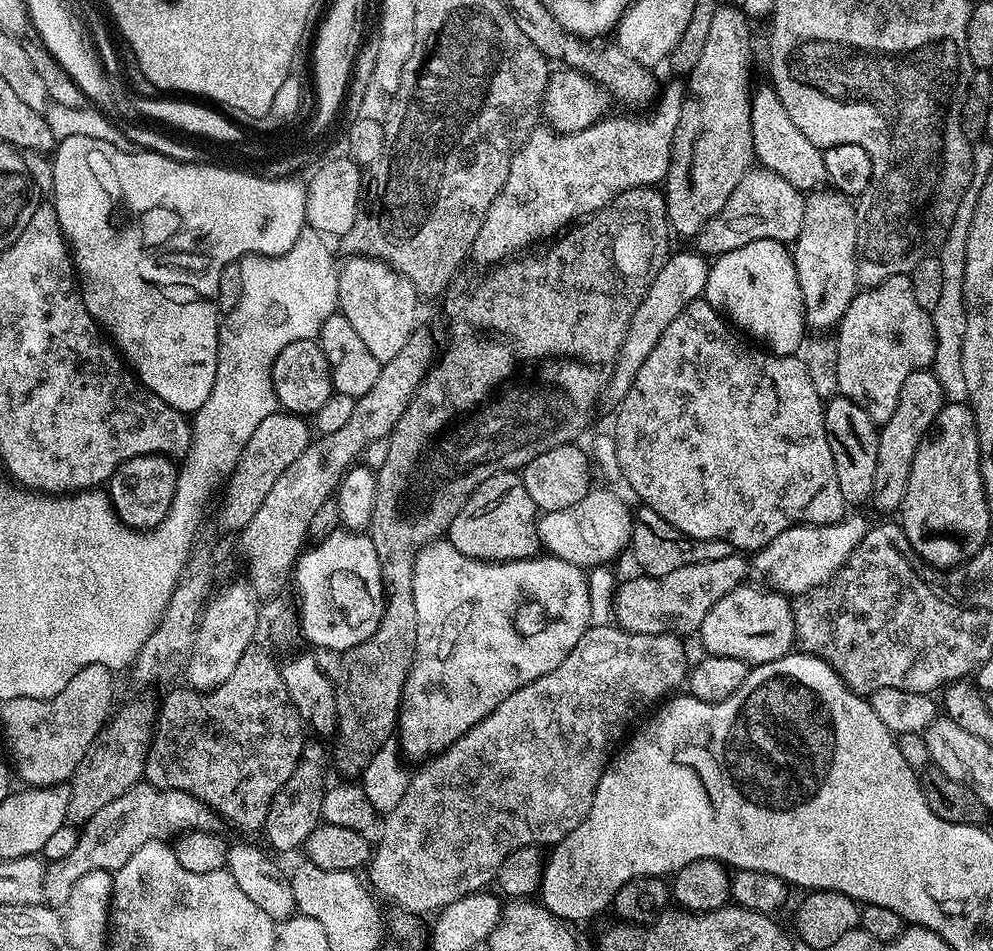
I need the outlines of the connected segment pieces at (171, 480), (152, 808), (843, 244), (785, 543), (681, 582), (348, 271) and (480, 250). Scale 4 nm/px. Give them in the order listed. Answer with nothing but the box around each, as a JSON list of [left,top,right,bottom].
[[106,454,178,530],[44,784,222,906],[791,190,858,333],[750,515,870,594],[614,554,750,634],[338,255,418,365],[471,83,686,266]]

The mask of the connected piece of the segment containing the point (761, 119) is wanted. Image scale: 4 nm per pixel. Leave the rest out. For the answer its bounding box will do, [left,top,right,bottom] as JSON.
[752,86,828,194]

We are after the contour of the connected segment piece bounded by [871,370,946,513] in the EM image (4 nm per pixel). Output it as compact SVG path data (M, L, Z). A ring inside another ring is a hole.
M917 370L906 378L902 385L902 394L898 394L898 410L880 429L878 438L878 466L874 470L874 490L871 503L877 504L886 511L895 513L906 494L906 486L910 478L910 470L914 462L914 454L924 441L932 423L938 418L940 409L944 407L944 391L938 378L930 370Z

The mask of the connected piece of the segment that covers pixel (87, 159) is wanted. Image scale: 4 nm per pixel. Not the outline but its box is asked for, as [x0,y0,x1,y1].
[50,136,308,414]

